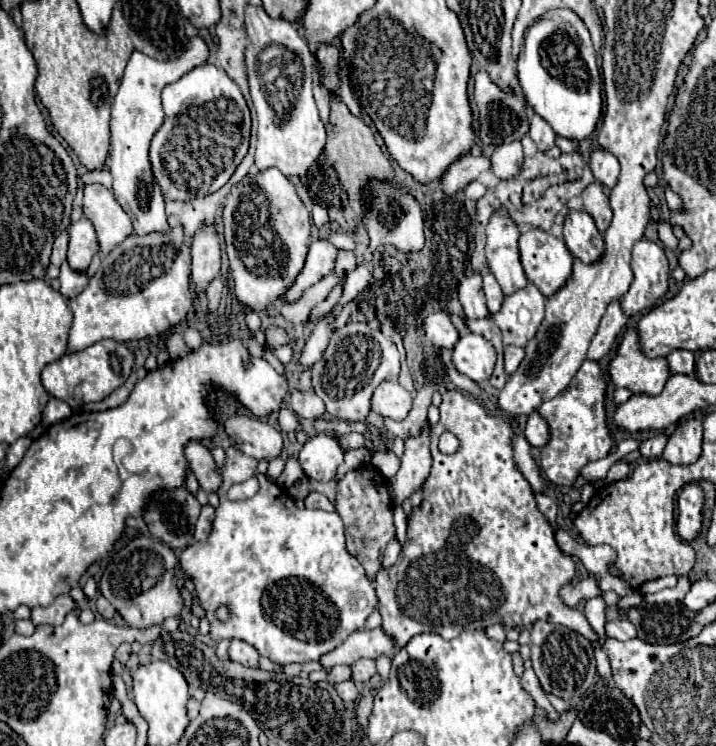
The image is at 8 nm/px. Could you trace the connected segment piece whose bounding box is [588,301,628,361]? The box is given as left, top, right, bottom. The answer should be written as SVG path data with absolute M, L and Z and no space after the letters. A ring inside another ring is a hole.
M612 301L600 321L600 327L598 327L592 343L590 343L588 359L594 359L594 361L602 359L612 349L612 345L614 345L620 329L626 325L626 321L628 321L628 317L624 315L620 301Z

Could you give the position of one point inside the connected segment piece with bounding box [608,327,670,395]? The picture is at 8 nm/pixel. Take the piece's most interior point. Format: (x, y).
(629, 368)

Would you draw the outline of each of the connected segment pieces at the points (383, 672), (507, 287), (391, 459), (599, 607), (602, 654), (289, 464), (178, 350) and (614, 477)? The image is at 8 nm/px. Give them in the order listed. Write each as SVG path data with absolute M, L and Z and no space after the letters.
M380 656L379 658L376 659L375 662L376 662L377 672L381 676L380 683L376 686L376 689L379 690L388 679L392 660L386 656Z
M504 207L498 209L486 225L486 259L506 295L528 283L518 255L518 237L518 225Z
M378 449L378 451L374 451L374 455L372 455L372 465L374 465L386 479L390 479L390 477L396 475L396 471L398 471L398 467L400 467L400 459L396 457L396 453L394 453L392 449Z
M602 597L588 599L586 605L584 605L584 615L586 615L586 619L590 621L590 625L594 627L594 631L596 631L600 637L606 637L606 633L604 633L604 623L606 623L604 609L606 609L606 603L604 603Z
M594 643L594 647L596 647L596 651L594 651L594 655L596 655L596 671L598 671L598 675L600 675L602 679L610 679L610 677L612 677L612 671L610 671L608 655L606 655L606 651L600 647L600 643Z
M290 456L286 461L283 472L277 479L276 483L286 489L290 488L298 479L304 475L297 457Z
M172 333L172 335L168 337L166 349L168 349L168 353L170 353L170 361L176 361L176 359L186 357L186 355L190 353L190 349L186 347L186 343L184 343L184 339L182 339L180 333Z
M616 461L616 463L610 467L606 481L608 481L608 483L620 481L620 479L624 479L624 477L628 475L628 471L630 471L630 463L626 463L626 461Z

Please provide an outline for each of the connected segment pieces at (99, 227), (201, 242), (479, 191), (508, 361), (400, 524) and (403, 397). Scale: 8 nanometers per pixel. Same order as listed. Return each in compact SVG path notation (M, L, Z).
M98 183L84 187L84 215L94 223L104 255L134 231L130 215L114 199L114 193Z
M204 227L192 241L192 285L194 291L206 293L208 285L220 275L220 241L216 227Z
M474 181L474 183L468 183L466 187L464 187L464 195L468 197L468 199L480 199L482 195L484 195L484 191L486 191L486 187L482 185L482 183L478 183L478 181Z
M514 345L504 347L504 371L508 375L512 375L518 369L522 359L524 359L524 349L522 347L514 347Z
M400 505L394 507L394 525L396 525L396 537L400 539L400 543L406 541L406 513Z
M382 381L372 395L372 411L394 421L406 419L412 409L410 393L396 381Z

